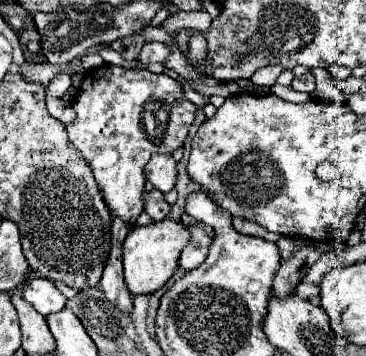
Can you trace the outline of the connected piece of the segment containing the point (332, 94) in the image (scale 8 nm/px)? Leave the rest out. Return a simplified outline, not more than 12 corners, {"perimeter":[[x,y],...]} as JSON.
{"perimeter":[[324,68],[311,69],[312,95],[320,101],[344,103],[345,96]]}

